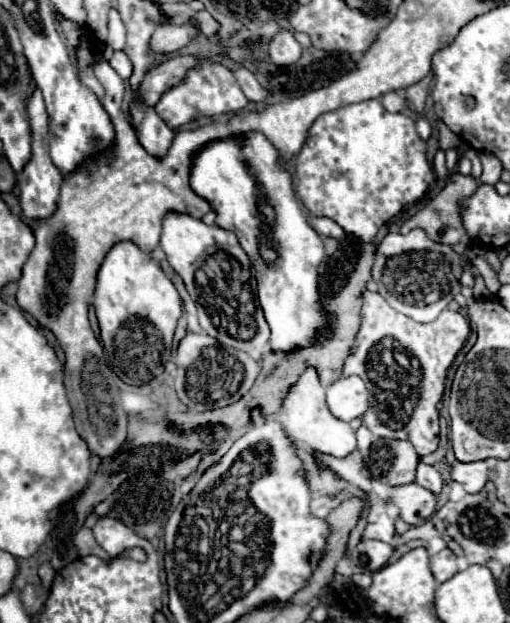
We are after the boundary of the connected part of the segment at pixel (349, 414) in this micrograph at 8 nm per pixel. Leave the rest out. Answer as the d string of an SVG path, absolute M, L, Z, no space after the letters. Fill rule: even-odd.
M360 376L340 378L326 388L326 402L330 412L346 422L362 416L368 410L368 398L370 394Z

